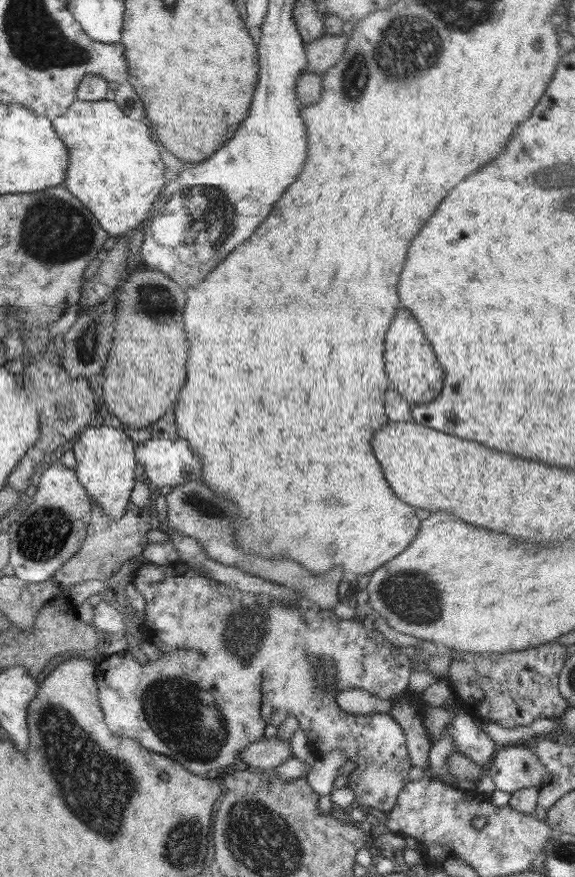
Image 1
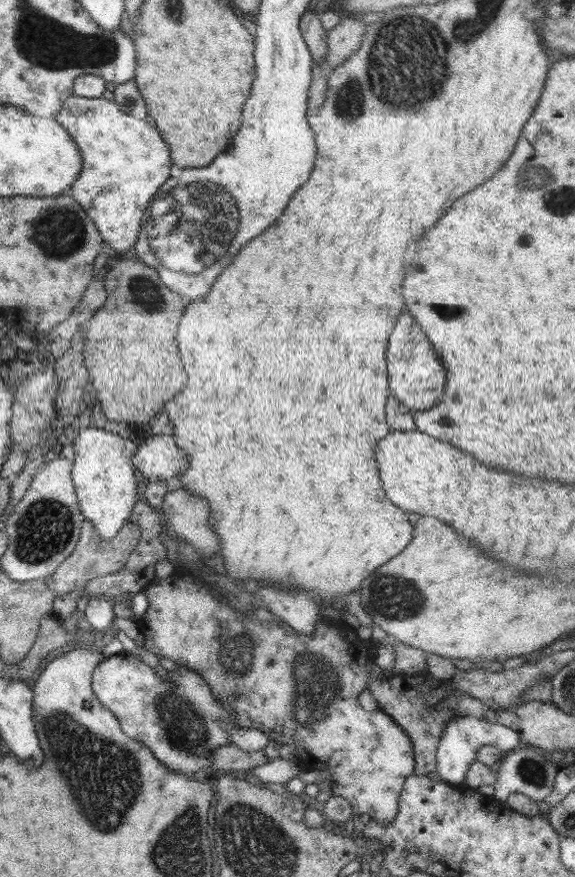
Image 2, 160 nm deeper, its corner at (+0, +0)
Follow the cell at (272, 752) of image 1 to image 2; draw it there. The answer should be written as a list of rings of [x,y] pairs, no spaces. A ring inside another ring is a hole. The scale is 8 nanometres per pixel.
[[[232,744],[219,746],[211,750],[209,759],[211,760],[210,770],[215,775],[229,771],[237,771],[238,775],[242,775],[245,771],[270,762],[266,759],[263,750],[244,752]]]

